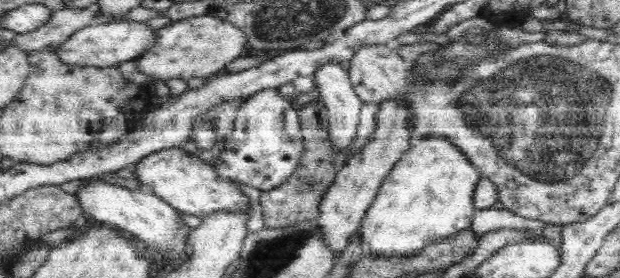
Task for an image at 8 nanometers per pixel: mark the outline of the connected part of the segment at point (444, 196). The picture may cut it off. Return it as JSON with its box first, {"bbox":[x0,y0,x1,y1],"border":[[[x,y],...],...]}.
{"bbox":[359,137,498,260],"border":[[[442,137],[413,138],[410,148],[395,162],[380,185],[374,202],[368,207],[359,228],[360,241],[368,256],[374,256],[376,260],[409,260],[430,245],[466,230],[473,223],[477,210],[492,208],[498,201],[498,189],[494,183],[482,177],[457,146]]]}

